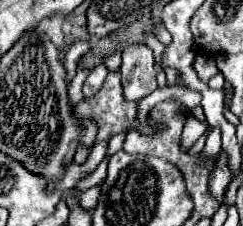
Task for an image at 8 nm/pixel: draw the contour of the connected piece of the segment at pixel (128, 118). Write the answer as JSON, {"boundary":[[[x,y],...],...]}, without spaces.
{"boundary":[[[120,72],[109,73],[103,83],[103,89],[99,89],[99,95],[91,99],[81,99],[75,105],[75,113],[79,117],[91,117],[99,125],[97,141],[111,139],[113,135],[135,127],[141,133],[151,133],[151,127],[147,123],[139,125],[135,119],[137,103],[129,103],[123,99]]]}

